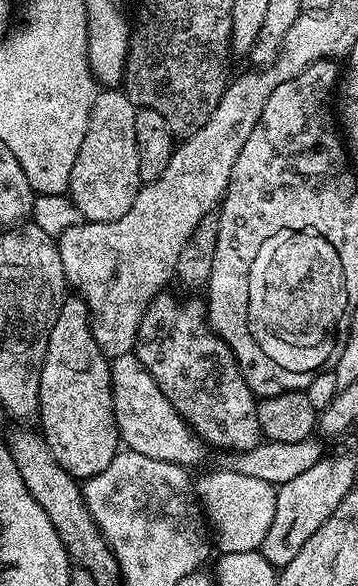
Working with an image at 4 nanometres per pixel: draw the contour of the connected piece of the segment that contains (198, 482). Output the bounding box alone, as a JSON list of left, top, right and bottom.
[195,468,277,554]

